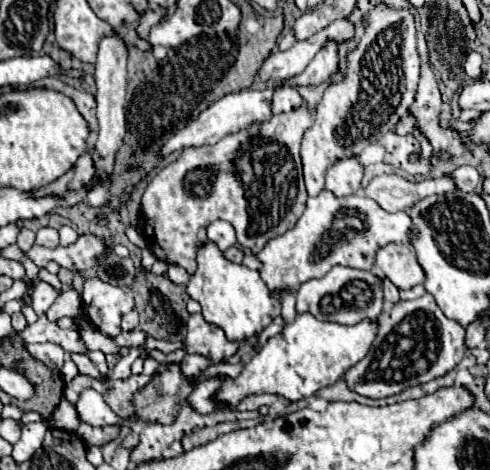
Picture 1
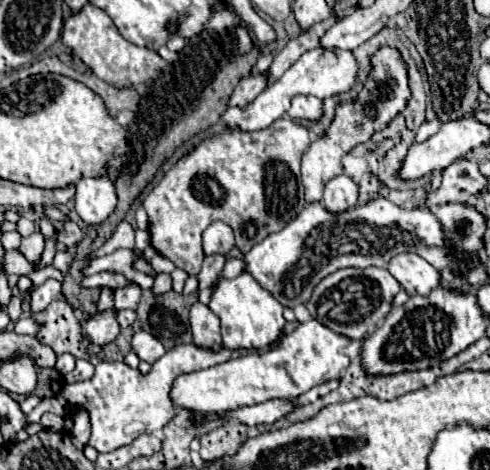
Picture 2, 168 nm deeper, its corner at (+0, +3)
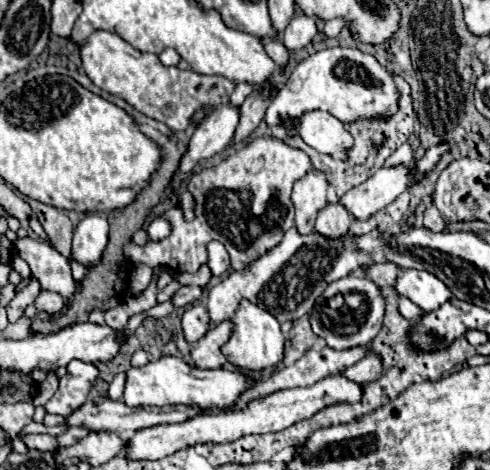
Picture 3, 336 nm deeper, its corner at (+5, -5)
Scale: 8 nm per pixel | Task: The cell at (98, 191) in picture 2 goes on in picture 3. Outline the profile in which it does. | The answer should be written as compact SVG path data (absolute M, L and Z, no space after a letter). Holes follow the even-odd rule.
M96 210L88 212L74 230L72 256L84 266L94 266L94 264L98 264L106 242L108 242L106 216Z

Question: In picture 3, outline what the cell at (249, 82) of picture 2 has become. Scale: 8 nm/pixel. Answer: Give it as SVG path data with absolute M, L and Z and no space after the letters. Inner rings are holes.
M228 102L220 108L214 108L204 118L204 122L196 128L196 132L190 140L188 152L180 160L180 168L176 172L176 180L172 182L172 188L178 188L180 182L192 172L192 168L200 160L206 160L218 152L224 152L232 142L232 136L238 128L238 122L240 122L238 106Z

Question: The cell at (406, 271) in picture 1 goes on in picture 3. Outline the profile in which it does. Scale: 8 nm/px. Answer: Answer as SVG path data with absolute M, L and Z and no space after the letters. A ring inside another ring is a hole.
M412 268L400 270L400 274L394 280L394 290L400 296L406 296L408 300L412 300L424 312L436 310L452 296L442 280L438 280L430 272L412 270Z

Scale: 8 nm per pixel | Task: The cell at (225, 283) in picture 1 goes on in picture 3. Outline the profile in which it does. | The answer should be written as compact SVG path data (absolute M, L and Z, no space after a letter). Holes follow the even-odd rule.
M242 300L240 306L236 308L236 312L228 318L232 322L232 336L228 338L228 342L222 346L222 354L226 356L228 362L232 362L234 366L242 368L242 370L264 370L268 366L274 366L282 360L282 352L284 352L284 334L280 330L278 320L262 310L256 308L256 304L252 304L250 300Z

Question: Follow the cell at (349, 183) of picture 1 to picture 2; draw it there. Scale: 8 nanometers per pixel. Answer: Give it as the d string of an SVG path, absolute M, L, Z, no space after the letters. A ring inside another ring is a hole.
M337 176L325 186L323 206L327 212L339 214L357 206L357 186L347 176Z

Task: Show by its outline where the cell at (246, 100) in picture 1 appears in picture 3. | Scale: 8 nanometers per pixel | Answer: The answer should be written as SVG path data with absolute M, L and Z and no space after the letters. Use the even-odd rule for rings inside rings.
M324 48L302 60L292 70L286 84L270 102L264 122L276 126L284 120L298 118L306 110L324 110L342 122L352 122L356 118L390 116L398 110L396 102L398 92L392 74L384 70L374 56L362 54L358 48Z

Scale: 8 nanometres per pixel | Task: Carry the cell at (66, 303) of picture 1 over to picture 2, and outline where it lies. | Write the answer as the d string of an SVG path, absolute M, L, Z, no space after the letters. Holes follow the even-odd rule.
M21 316L21 318L15 322L13 332L15 332L15 334L35 334L35 332L37 332L37 324L33 324L31 318L23 318L23 316Z

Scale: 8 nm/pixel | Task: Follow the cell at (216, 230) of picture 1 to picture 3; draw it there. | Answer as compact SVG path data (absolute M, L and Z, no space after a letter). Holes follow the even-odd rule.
M212 240L206 244L206 252L208 252L208 268L214 276L222 276L228 266L230 266L230 256L224 248L224 244L220 244L218 240Z

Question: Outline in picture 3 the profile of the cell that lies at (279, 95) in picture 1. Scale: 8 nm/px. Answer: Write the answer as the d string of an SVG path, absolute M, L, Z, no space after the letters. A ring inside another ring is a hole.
M312 110L294 120L302 140L322 154L330 154L338 160L346 158L346 150L352 146L352 136L344 130L344 124L328 112Z

